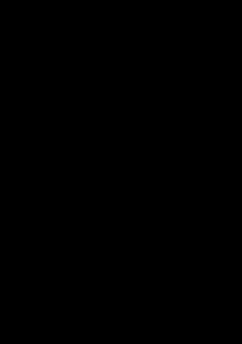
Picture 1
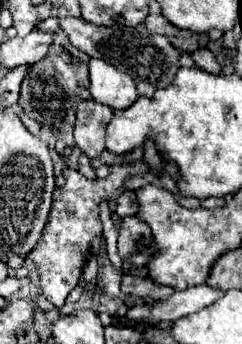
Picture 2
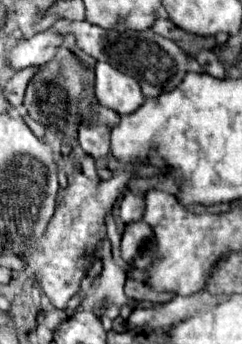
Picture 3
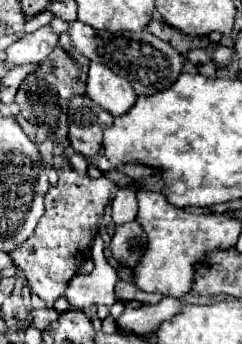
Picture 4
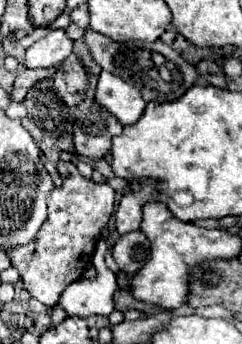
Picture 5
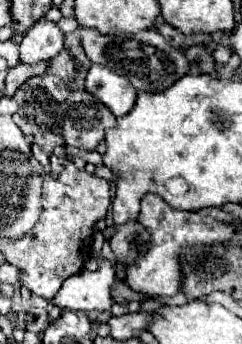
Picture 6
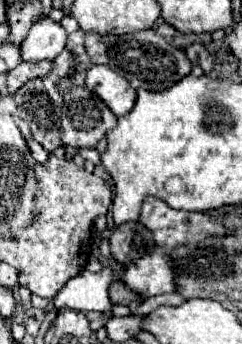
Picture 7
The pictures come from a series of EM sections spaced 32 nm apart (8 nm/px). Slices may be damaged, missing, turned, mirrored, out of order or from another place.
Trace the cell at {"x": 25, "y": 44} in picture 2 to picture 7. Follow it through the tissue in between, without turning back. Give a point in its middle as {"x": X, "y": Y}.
{"x": 47, "y": 41}

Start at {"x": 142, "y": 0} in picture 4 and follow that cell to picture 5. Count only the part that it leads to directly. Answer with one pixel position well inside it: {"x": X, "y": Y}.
{"x": 121, "y": 13}

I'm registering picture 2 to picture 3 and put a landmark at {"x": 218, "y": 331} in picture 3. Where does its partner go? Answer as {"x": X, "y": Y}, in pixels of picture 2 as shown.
{"x": 215, "y": 327}

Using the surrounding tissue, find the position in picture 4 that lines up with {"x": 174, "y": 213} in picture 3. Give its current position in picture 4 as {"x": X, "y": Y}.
{"x": 165, "y": 213}

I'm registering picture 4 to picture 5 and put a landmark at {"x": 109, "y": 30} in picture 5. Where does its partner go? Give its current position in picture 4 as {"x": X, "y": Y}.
{"x": 96, "y": 22}

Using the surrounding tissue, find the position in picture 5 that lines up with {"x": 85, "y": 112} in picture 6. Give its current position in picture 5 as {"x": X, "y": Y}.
{"x": 93, "y": 119}

